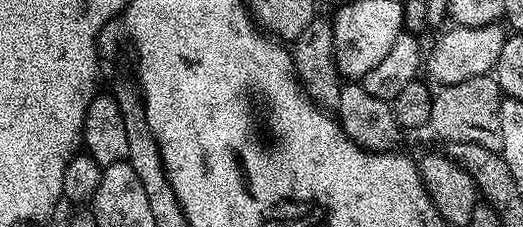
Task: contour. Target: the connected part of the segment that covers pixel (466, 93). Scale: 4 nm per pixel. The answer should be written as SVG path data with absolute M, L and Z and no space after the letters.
M488 74L478 78L466 78L466 82L445 84L432 98L430 132L433 132L440 142L474 142L478 146L486 146L486 150L500 152L504 146L500 117L501 99L498 82Z

